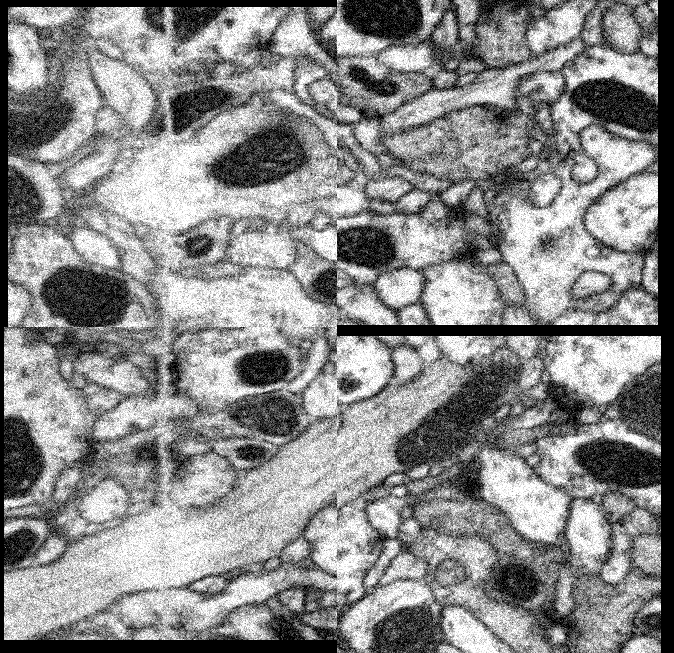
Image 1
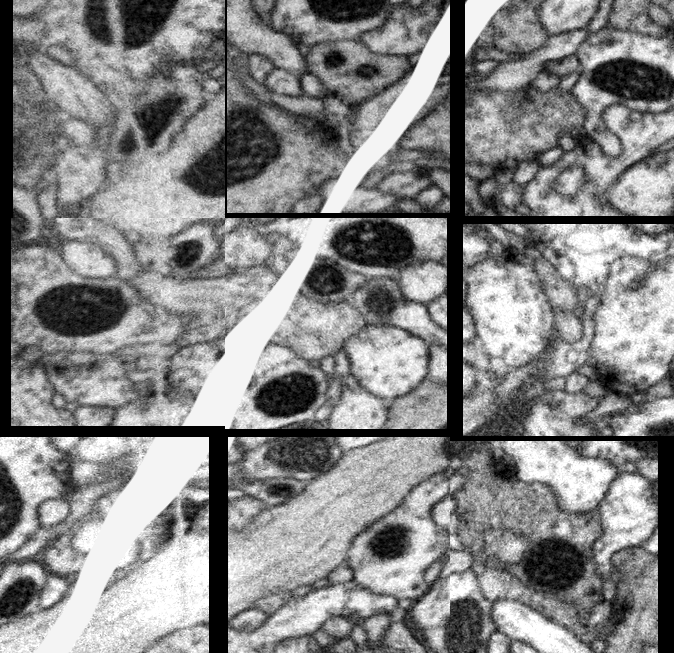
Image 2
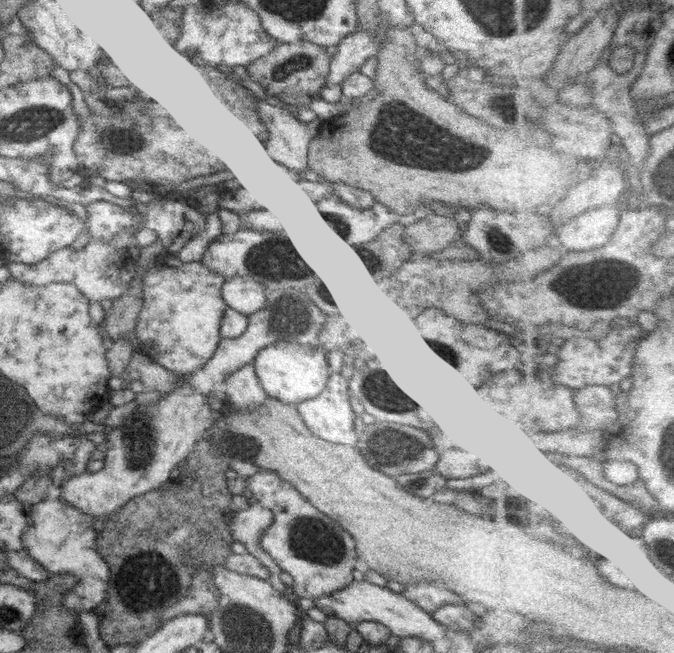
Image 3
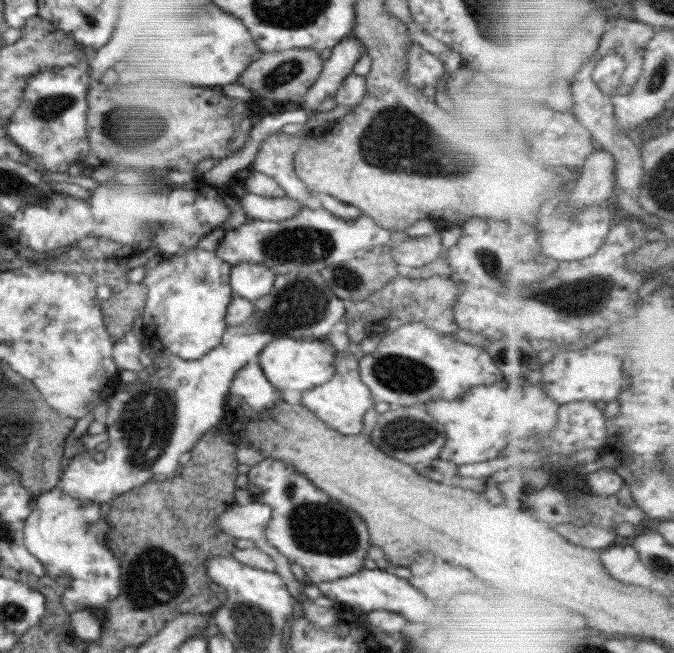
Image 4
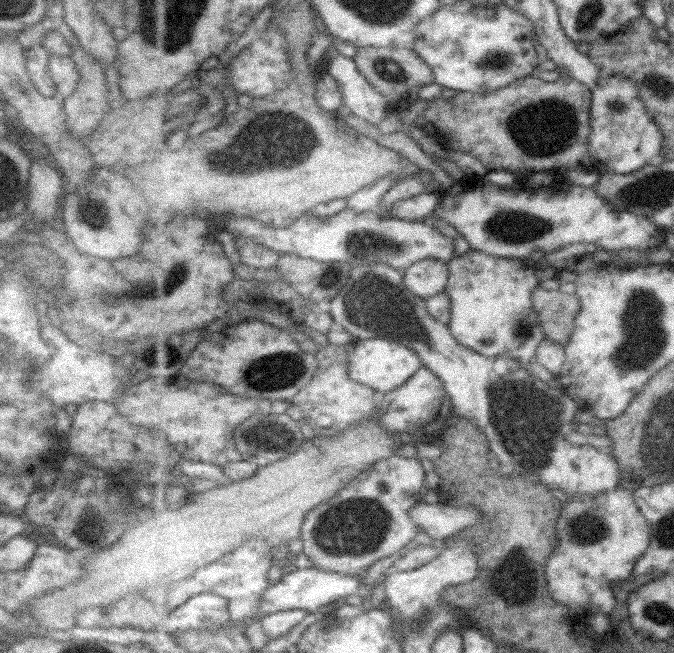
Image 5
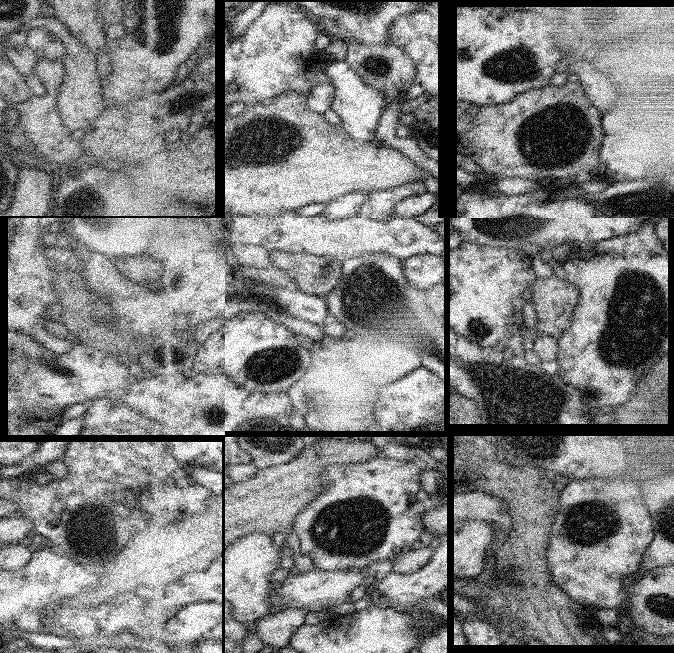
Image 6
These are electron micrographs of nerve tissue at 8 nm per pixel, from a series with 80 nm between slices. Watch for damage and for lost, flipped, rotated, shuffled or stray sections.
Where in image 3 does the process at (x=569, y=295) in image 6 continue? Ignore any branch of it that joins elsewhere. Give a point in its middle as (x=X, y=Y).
(x=118, y=319)

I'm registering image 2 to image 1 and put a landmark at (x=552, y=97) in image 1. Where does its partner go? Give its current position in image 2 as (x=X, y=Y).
(x=569, y=80)

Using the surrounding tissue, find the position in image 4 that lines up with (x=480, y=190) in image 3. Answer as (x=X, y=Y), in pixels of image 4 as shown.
(x=470, y=201)

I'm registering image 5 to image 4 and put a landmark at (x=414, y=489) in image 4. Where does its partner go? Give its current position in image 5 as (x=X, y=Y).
(x=259, y=489)

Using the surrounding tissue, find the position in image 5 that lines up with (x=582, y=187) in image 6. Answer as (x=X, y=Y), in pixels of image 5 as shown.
(x=575, y=180)

